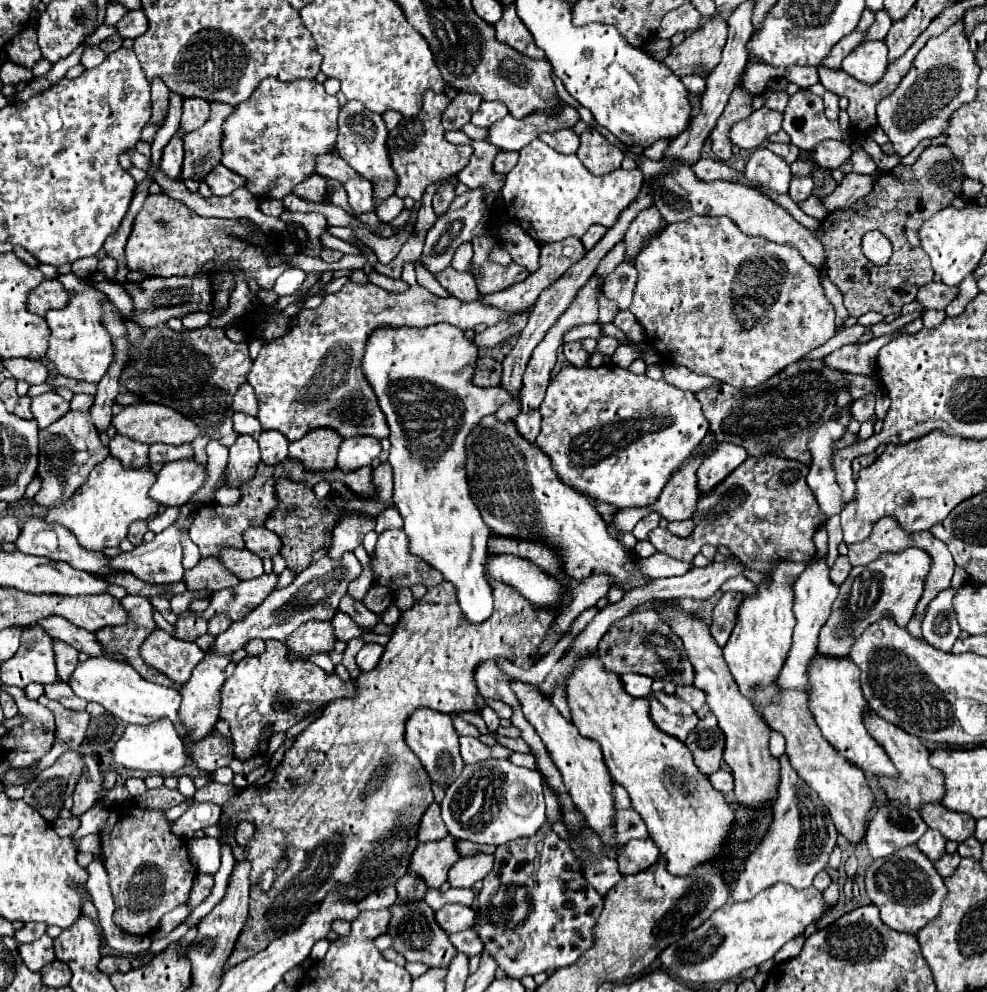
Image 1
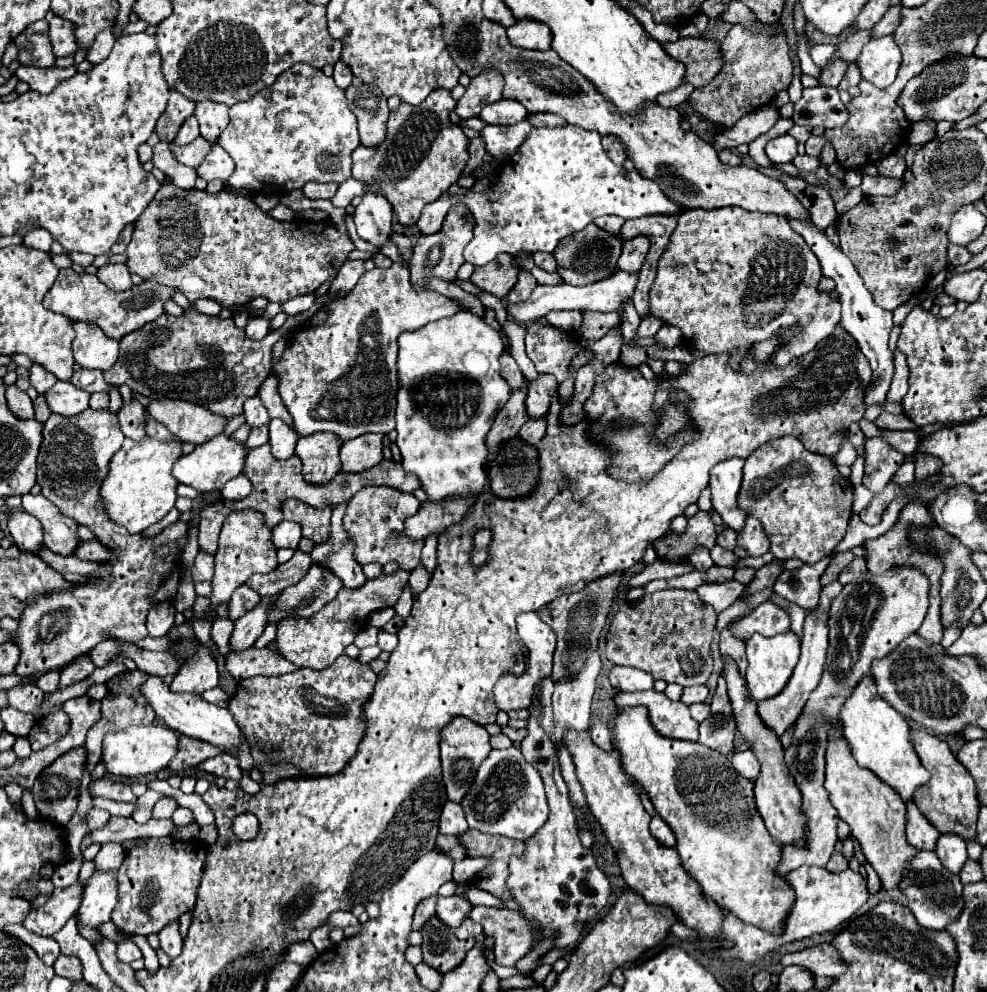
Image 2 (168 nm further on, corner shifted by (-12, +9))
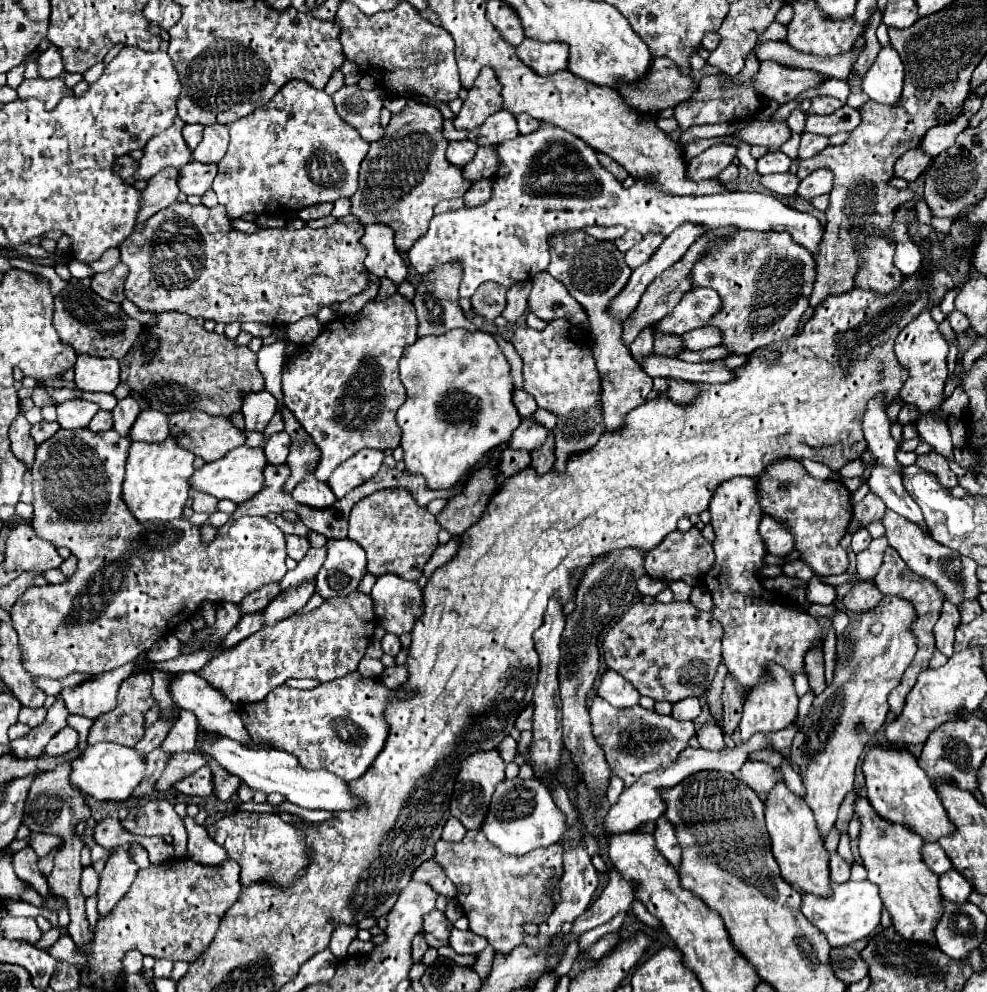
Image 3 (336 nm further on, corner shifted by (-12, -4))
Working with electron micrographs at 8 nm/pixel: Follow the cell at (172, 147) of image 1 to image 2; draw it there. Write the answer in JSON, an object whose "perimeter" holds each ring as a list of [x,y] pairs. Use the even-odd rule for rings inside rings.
{"perimeter":[[[189,116],[189,118],[183,122],[183,126],[179,128],[179,132],[177,132],[173,144],[175,144],[175,146],[185,146],[185,144],[191,144],[197,136],[199,136],[197,120],[195,120],[193,116]]]}

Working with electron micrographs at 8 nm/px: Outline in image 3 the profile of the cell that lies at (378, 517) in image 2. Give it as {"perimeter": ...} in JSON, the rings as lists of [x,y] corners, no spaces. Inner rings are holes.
{"perimeter":[[[391,487],[375,491],[357,503],[349,515],[349,539],[357,541],[367,553],[367,569],[373,575],[395,573],[403,579],[417,581],[423,575],[425,563],[431,559],[437,549],[437,533],[441,525],[435,515],[425,507],[419,507],[413,501],[413,495],[407,487]]]}

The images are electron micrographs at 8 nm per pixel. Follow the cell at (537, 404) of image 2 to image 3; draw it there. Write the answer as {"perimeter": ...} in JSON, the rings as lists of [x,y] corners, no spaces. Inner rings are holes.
{"perimeter":[[[523,419],[521,425],[517,427],[517,431],[513,433],[513,437],[509,439],[509,449],[517,449],[517,451],[535,451],[539,449],[545,439],[547,439],[549,431],[543,425],[533,423],[533,419]]]}

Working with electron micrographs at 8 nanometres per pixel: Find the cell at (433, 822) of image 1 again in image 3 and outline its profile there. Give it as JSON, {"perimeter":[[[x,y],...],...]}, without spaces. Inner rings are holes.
{"perimeter":[[[451,817],[451,819],[445,823],[441,837],[443,837],[445,841],[461,841],[461,839],[465,837],[465,833],[467,833],[467,829],[461,825],[461,821],[455,819],[455,817]]]}

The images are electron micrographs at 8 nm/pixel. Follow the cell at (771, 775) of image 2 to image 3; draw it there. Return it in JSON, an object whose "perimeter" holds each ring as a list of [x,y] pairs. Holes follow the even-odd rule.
{"perimeter":[[[777,783],[777,789],[769,791],[769,799],[765,803],[765,821],[771,837],[773,857],[779,863],[781,875],[789,885],[803,893],[811,893],[817,897],[829,897],[831,879],[829,879],[829,851],[823,845],[821,833],[815,825],[813,811],[809,805],[793,795],[785,783]]]}

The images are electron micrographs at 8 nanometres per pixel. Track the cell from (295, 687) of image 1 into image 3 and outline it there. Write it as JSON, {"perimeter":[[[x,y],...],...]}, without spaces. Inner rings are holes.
{"perimeter":[[[353,671],[341,679],[319,685],[313,691],[291,689],[287,685],[275,687],[261,703],[249,703],[249,707],[239,707],[245,729],[255,741],[269,741],[273,747],[293,753],[303,769],[327,769],[345,781],[355,781],[365,775],[365,771],[373,765],[373,759],[383,751],[389,723],[385,719],[385,709],[395,699],[411,699],[411,689],[389,689],[381,683],[379,677],[363,677],[359,671]]]}

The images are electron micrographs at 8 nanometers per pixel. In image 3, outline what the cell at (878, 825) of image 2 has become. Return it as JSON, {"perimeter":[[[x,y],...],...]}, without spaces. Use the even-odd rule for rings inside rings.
{"perimeter":[[[859,797],[855,801],[855,813],[859,813],[861,817],[859,853],[863,867],[869,873],[869,881],[879,885],[885,909],[891,913],[895,931],[909,941],[935,947],[937,941],[933,929],[945,909],[943,897],[939,893],[939,877],[927,867],[921,857],[923,839],[919,835],[913,835],[913,831],[909,831],[907,827],[889,825],[883,819],[877,819],[877,813],[869,807],[869,801],[865,797]]]}

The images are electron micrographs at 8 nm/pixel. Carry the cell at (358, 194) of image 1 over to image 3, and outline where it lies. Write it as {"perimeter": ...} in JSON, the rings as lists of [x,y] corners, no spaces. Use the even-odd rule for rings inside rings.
{"perimeter":[[[377,223],[365,225],[363,245],[369,251],[365,259],[365,267],[369,273],[387,277],[395,283],[395,287],[399,287],[407,279],[407,265],[393,245],[393,231],[389,231],[389,227]]]}

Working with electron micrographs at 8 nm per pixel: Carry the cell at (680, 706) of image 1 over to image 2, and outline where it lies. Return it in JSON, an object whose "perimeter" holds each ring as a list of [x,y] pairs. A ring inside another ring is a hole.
{"perimeter":[[[707,702],[691,704],[689,710],[691,710],[691,716],[693,716],[697,722],[703,722],[703,720],[709,716],[709,704],[707,704]]]}

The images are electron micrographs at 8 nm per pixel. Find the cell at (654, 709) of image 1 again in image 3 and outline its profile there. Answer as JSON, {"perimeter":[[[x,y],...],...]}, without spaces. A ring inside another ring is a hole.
{"perimeter":[[[597,695],[591,699],[589,715],[593,737],[605,751],[611,773],[623,779],[625,789],[631,787],[643,773],[657,767],[669,767],[669,763],[677,759],[681,749],[685,749],[689,745],[689,739],[695,735],[695,727],[691,721],[677,721],[669,715],[659,715],[653,709],[643,709],[641,705],[617,709]]]}

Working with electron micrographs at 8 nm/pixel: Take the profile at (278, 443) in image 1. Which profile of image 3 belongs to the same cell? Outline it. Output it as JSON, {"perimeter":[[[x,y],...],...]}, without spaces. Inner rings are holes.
{"perimeter":[[[285,431],[273,433],[273,435],[265,441],[265,445],[263,445],[269,463],[271,463],[271,465],[273,465],[273,463],[285,463],[287,455],[289,455],[289,445],[291,445],[291,437],[289,437]]]}

